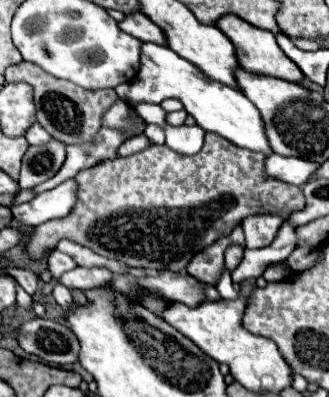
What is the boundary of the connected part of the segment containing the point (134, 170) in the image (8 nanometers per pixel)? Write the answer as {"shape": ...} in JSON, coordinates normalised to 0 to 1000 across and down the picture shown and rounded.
{"shape":[[[626,335],[620,370],[596,390],[547,390],[505,365],[486,365],[450,370],[389,395],[359,395],[340,411],[310,411],[304,421],[255,426],[225,446],[237,461],[237,506],[219,531],[195,552],[164,552],[103,572],[103,582],[79,597],[73,627],[97,657],[128,657],[140,637],[170,627],[182,602],[213,602],[310,647],[383,662],[389,673],[565,683],[596,637],[620,632],[669,597],[699,592],[705,577],[736,567],[748,547],[851,542],[869,552],[881,537],[912,531],[930,516],[912,471],[802,441],[802,406],[802,385],[717,370],[657,335]]]}

